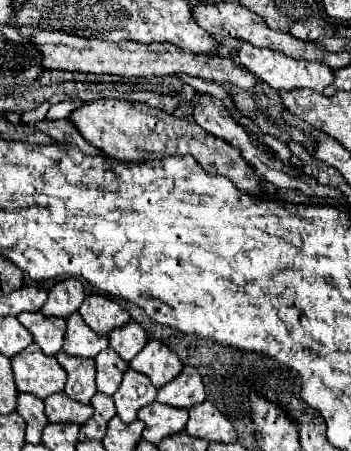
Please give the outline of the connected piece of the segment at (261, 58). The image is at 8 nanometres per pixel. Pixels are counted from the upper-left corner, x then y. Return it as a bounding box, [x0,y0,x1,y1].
[239,42,333,92]

